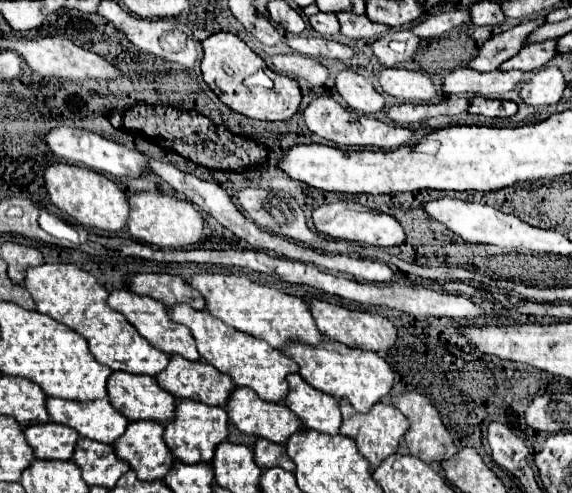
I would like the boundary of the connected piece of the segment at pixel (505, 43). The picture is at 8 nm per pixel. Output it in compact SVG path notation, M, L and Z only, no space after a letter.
M529 20L523 22L491 40L487 40L477 58L473 58L469 62L469 68L479 70L479 72L491 72L497 70L501 66L501 62L509 60L513 54L517 54L517 50L521 50L521 46L525 46L525 38L529 34L529 30L533 30L533 24L537 24L537 20Z

